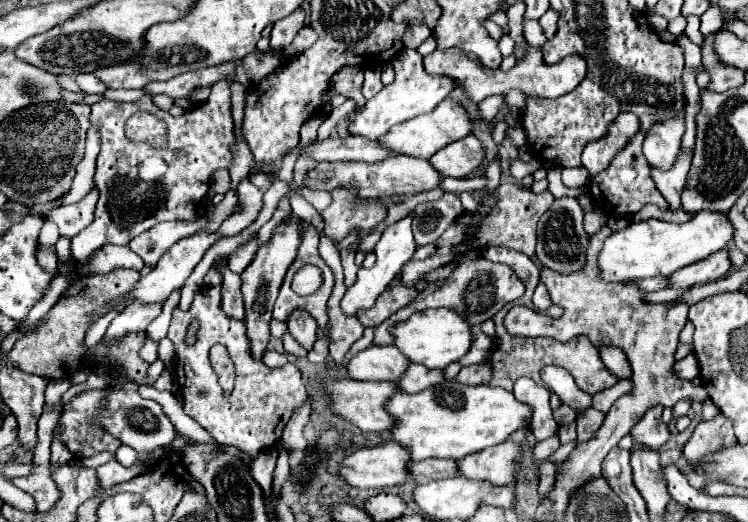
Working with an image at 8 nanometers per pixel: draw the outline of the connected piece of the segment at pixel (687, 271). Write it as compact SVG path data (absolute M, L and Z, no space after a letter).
M722 249L720 253L712 253L712 257L696 261L696 263L668 275L668 287L670 289L688 289L694 285L704 285L704 283L722 279L730 271L730 267L732 267L732 263L728 259L728 251Z

